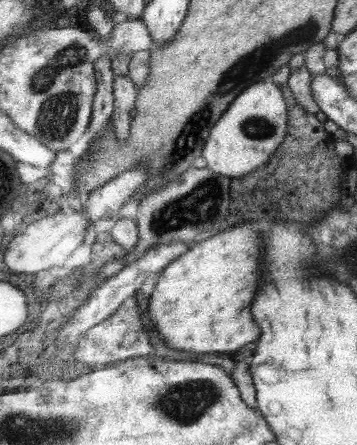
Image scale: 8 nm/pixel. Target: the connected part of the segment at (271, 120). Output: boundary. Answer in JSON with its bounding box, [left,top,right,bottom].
[203,80,289,178]

